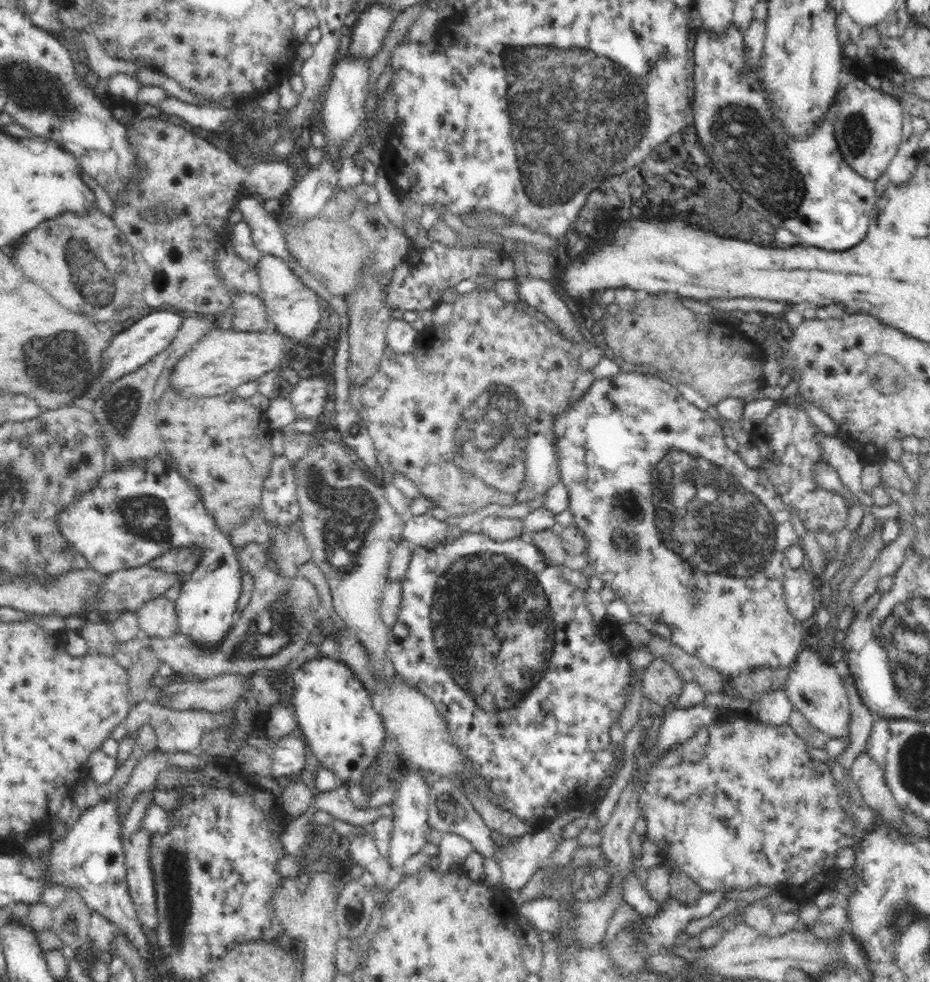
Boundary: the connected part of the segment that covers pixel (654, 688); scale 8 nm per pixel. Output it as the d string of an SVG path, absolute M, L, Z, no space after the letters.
M654 658L649 668L643 671L641 689L648 700L657 708L673 702L682 690L683 679L672 662L664 658Z

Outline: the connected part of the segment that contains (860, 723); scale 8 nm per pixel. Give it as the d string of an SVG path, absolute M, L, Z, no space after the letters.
M849 672L843 680L851 710L849 735L847 736L850 742L844 751L836 757L836 760L844 769L848 770L852 762L856 760L856 756L866 752L866 743L870 739L872 726L877 718L863 705Z

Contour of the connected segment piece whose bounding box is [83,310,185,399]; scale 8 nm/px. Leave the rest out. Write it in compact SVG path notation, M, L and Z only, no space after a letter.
M156 310L137 320L130 328L113 335L108 348L102 352L102 372L83 395L93 399L99 397L103 390L117 378L138 370L143 364L152 360L154 356L160 354L174 340L182 326L184 317L185 315L180 312Z

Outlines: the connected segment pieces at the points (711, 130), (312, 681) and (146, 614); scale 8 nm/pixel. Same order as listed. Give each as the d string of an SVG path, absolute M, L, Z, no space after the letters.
M730 25L724 34L707 32L701 26L691 53L694 62L694 102L690 110L694 110L696 134L712 164L720 170L724 180L728 180L728 193L737 195L740 204L766 216L770 224L790 230L798 242L806 246L826 250L846 250L856 246L868 232L877 195L874 181L866 180L842 159L838 141L834 137L835 115L839 112L838 98L843 88L838 88L826 118L816 123L809 130L809 135L790 138L786 127L774 118L774 108L769 104L770 99L762 87L761 62L756 67L748 65L744 34L736 25Z
M322 655L310 658L301 666L292 667L289 682L289 690L293 692L292 707L300 732L308 742L307 746L310 746L320 764L336 775L339 784L352 781L361 786L363 772L377 759L377 754L381 753L381 744L387 735L370 692L346 663Z
M165 596L148 600L135 613L141 632L149 635L151 639L161 641L179 632L175 602L170 602Z

